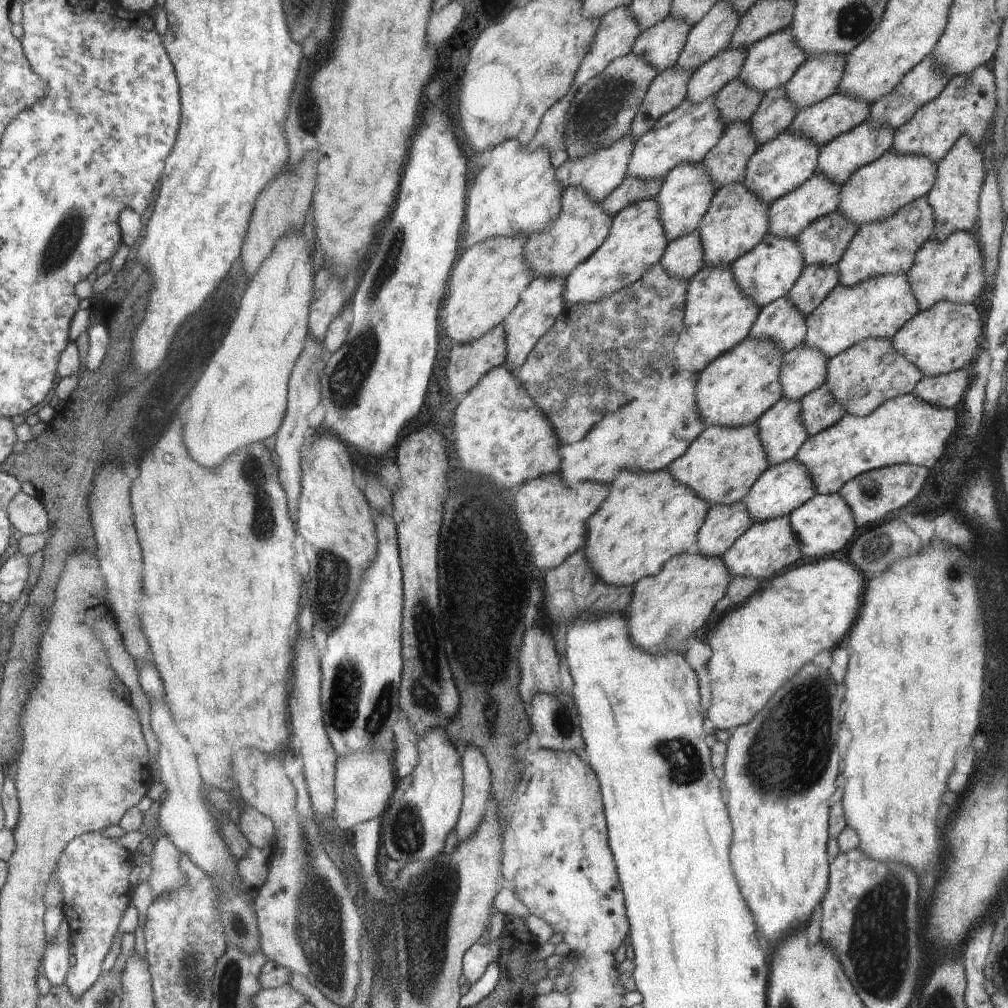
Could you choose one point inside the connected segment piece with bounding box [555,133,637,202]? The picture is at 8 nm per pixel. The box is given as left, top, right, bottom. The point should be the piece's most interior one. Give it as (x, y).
(600, 172)

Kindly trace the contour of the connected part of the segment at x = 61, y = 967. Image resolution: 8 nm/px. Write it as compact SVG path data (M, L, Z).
M59 911L60 926L54 938L47 940L47 951L43 960L45 976L55 986L67 982L72 970L73 932L69 918L64 911Z

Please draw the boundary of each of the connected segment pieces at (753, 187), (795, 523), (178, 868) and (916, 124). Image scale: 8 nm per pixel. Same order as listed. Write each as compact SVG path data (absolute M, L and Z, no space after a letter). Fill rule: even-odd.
M788 130L781 132L773 139L759 145L747 164L747 176L742 183L763 201L772 204L781 196L796 190L817 172L821 150L819 144L814 139L809 139L806 133L793 134Z
M839 492L816 494L814 498L807 500L802 507L792 511L789 521L792 524L792 529L799 534L805 557L816 556L816 558L824 558L824 556L844 550L846 544L850 542L850 538L854 536L857 525L854 513Z
M159 833L154 854L149 858L153 867L149 882L155 898L181 889L187 883L188 876L181 865L182 857L183 851L174 839L166 833Z
M984 65L974 71L957 74L934 99L914 111L912 118L896 130L892 150L927 156L933 163L946 158L951 148L964 135L972 137L976 144L986 134L988 124L995 118L996 80Z

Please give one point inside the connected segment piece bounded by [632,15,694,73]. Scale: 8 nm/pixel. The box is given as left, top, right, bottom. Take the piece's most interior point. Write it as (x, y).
(662, 44)

